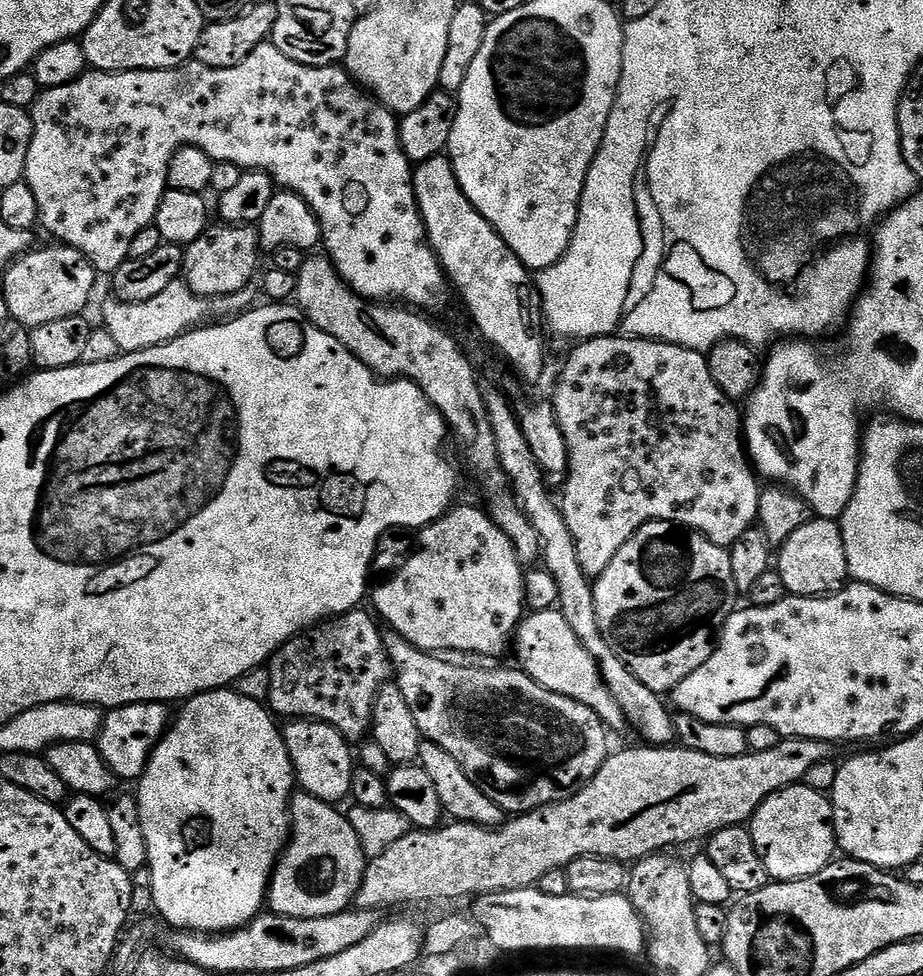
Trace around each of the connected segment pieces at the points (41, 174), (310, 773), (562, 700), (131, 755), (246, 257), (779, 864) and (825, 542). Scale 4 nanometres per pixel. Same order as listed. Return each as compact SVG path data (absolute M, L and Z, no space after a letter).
M271 42L259 44L254 50L254 54L250 54L250 58L246 58L243 62L238 62L238 66L230 66L229 68L211 68L205 64L197 64L189 62L187 64L180 64L176 68L167 68L166 70L146 70L145 72L98 72L95 70L85 71L83 76L79 76L74 82L70 82L66 86L58 86L57 88L45 88L41 91L40 95L36 97L36 101L32 103L30 109L31 117L31 136L29 138L28 152L25 154L24 178L23 183L30 186L30 191L34 194L34 199L38 202L38 214L40 219L38 221L39 227L45 228L52 236L57 236L55 239L61 244L68 245L69 248L78 250L87 260L92 263L92 267L100 274L111 274L118 270L118 266L122 266L122 262L126 262L130 258L130 242L134 242L134 237L142 230L153 227L156 211L162 202L165 192L169 191L168 186L168 163L170 158L180 148L197 148L202 150L209 156L213 162L232 163L234 166L241 170L251 170L253 172L265 172L271 179L273 184L279 186L283 191L293 192L302 197L304 201L310 206L310 210L314 210L314 214L320 223L320 238L322 241L323 251L326 253L332 265L336 267L336 272L339 274L340 279L358 295L363 296L366 300L373 302L399 302L404 306L411 306L416 310L428 310L424 308L440 308L448 300L448 292L450 293L450 281L444 274L444 268L440 265L440 260L434 254L434 250L428 241L426 228L422 222L422 216L418 210L418 202L414 194L414 186L412 185L412 173L414 165L412 161L406 158L406 154L402 150L402 142L400 141L400 126L398 123L397 113L391 112L389 108L384 107L379 100L373 98L365 89L361 88L355 80L348 74L347 67L337 66L331 64L330 66L306 66L302 62L294 62L290 58L286 58L286 54L282 54L282 50L278 50Z
M292 718L283 725L284 741L290 762L296 771L296 783L303 791L309 792L314 798L333 806L339 800L347 801L351 797L350 782L358 767L354 759L354 748L349 740L334 726L317 720Z
M395 634L385 635L384 644L388 648L388 659L392 662L394 682L402 690L402 695L406 698L411 713L414 714L414 722L418 722L421 737L424 740L434 742L442 750L446 750L446 754L450 754L450 758L454 758L454 762L458 762L458 766L462 766L464 773L478 785L482 794L486 794L486 798L490 798L490 802L494 802L505 814L527 814L547 804L560 804L563 800L568 800L575 792L586 787L594 778L594 774L598 774L598 770L602 770L602 766L608 760L610 732L604 727L598 714L594 714L594 710L590 710L590 706L582 706L582 702L578 702L574 698L566 698L562 694L546 690L546 686L534 682L534 678L530 678L519 667L471 668L468 664L451 664L448 661L451 659L440 654L423 652L420 648L415 648L410 642L406 642L401 636Z
M138 702L103 713L100 722L100 735L96 737L94 743L101 758L104 759L104 765L115 774L117 781L139 781L156 744L168 731L170 723L168 708L169 705L164 702Z
M216 222L184 248L182 279L199 296L229 296L253 283L252 275L256 272L256 259L260 255L260 237L255 227Z
M803 782L767 796L752 815L750 831L758 858L762 858L762 866L766 866L766 874L772 882L820 876L833 863L832 855L838 852L836 827L832 825L832 801L825 793L810 790Z
M809 518L806 526L794 530L794 534L779 545L778 564L779 560L778 571L782 582L786 582L789 596L830 596L839 592L850 580L842 530L835 520Z

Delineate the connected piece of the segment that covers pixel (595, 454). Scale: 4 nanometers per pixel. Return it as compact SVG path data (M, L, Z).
M595 336L592 340L582 340L575 345L576 348L564 360L564 365L560 368L560 377L556 380L556 389L552 392L550 403L552 411L556 413L558 418L558 426L562 426L562 434L566 438L566 450L568 451L568 471L566 473L566 481L568 485L564 488L564 500L559 501L560 510L566 518L566 526L570 526L570 534L574 538L574 546L578 550L578 562L581 568L589 578L595 578L602 574L602 570L606 570L606 566L610 566L610 562L614 558L614 554L618 554L618 550L622 550L622 546L626 546L626 542L630 542L630 538L644 524L649 524L651 520L671 520L673 524L680 524L684 528L692 528L695 532L700 532L706 538L710 538L710 542L714 542L718 546L731 549L733 544L739 542L742 534L746 534L746 530L752 528L756 523L756 515L758 514L758 498L762 491L762 480L752 467L752 461L746 451L744 437L742 435L742 412L735 403L729 402L726 394L722 394L722 390L718 390L718 382L714 382L714 378L710 378L710 366L708 365L708 357L705 353L695 352L689 348L683 348L677 344L667 344L661 340L642 340L639 336Z

